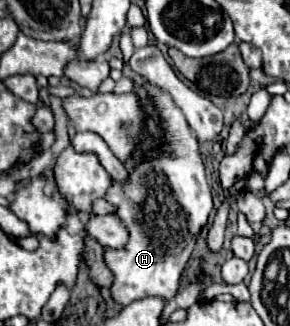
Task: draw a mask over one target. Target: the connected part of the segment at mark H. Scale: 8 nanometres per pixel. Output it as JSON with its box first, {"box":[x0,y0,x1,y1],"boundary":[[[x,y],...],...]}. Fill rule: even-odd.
{"box":[105,84,213,306],"boundary":[[[153,84],[147,86],[147,92],[153,100],[153,106],[161,114],[165,144],[157,154],[147,156],[135,168],[129,184],[123,186],[113,182],[105,196],[105,200],[117,206],[115,214],[127,224],[131,236],[123,250],[105,248],[105,262],[115,274],[111,294],[115,302],[123,306],[145,296],[161,296],[169,300],[177,294],[181,272],[191,256],[201,228],[207,224],[209,212],[213,210],[205,170],[197,152],[197,140],[191,136],[185,116],[167,92],[159,90]],[[169,214],[175,214],[179,216],[179,220],[185,220],[187,232],[165,228],[165,216]]]}

